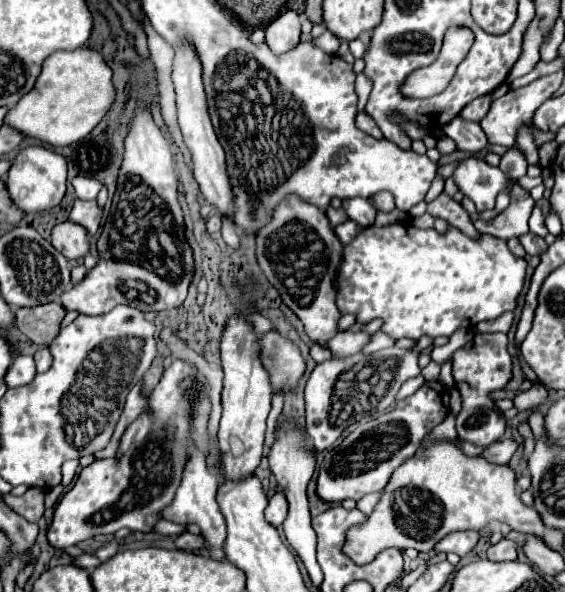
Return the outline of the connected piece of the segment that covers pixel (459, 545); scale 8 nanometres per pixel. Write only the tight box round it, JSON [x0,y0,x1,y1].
[436,531,478,557]

